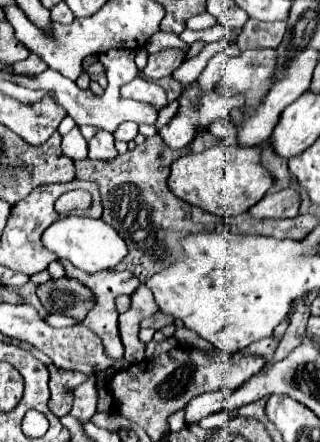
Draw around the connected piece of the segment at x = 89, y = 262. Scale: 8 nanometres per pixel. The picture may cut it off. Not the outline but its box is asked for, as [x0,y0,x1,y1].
[44,216,128,274]

